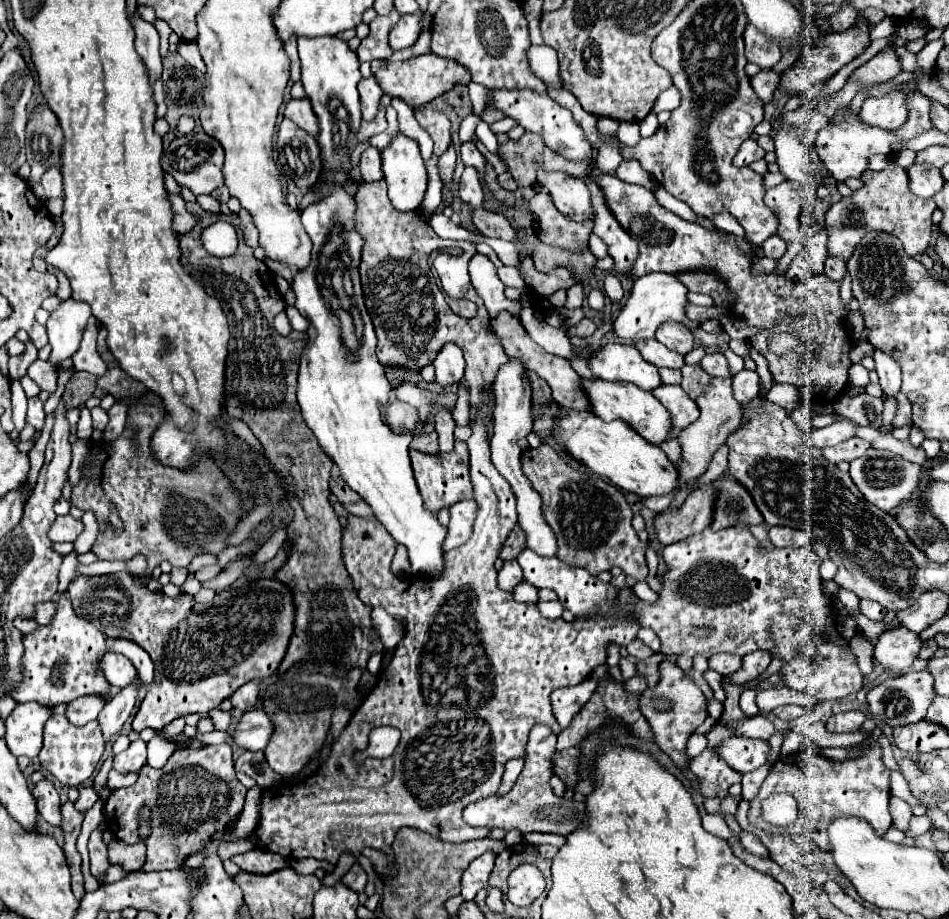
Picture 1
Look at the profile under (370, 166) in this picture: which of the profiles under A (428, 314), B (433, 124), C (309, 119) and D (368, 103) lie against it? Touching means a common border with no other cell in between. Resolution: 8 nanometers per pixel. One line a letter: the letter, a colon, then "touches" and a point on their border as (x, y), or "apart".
A: touches (374, 181)
B: apart
C: apart
D: apart

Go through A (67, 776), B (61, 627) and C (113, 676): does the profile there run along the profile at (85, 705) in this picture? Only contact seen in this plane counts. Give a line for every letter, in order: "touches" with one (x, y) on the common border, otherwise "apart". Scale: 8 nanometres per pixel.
A: touches (76, 725)
B: touches (88, 695)
C: apart

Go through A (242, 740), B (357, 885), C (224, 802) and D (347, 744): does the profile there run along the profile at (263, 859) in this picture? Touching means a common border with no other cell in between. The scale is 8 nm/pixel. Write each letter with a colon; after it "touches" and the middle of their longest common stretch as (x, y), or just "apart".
A: apart
B: apart
C: apart
D: touches (261, 849)

